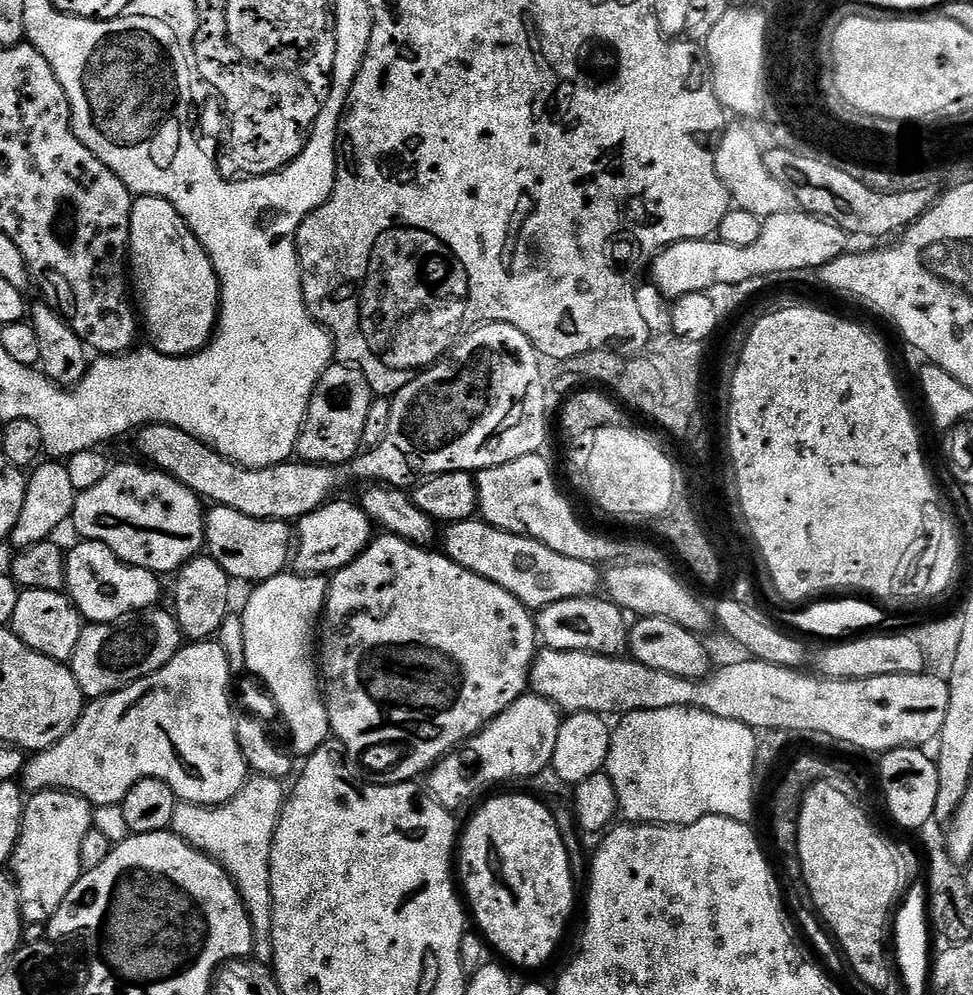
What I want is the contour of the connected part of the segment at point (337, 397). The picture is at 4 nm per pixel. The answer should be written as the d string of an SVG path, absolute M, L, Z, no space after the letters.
M339 362L329 364L324 373L320 375L320 380L316 383L314 394L308 403L308 413L296 443L295 455L305 464L330 464L333 466L351 464L357 456L361 455L364 443L362 430L366 427L366 414L370 414L373 399L372 387L368 385L366 378L357 368Z

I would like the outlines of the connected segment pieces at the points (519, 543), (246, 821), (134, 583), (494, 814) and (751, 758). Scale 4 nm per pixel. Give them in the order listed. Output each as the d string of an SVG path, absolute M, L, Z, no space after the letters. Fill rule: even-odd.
M479 518L459 520L456 524L449 524L443 529L443 555L449 556L455 564L462 565L466 570L502 586L514 598L518 598L530 610L539 610L550 606L554 602L562 602L579 596L595 596L602 588L602 572L597 565L582 562L578 558L566 558L566 554L558 554L558 550L550 550L542 542L532 540L528 536L515 536L513 532L503 532L492 528Z
M253 775L242 786L234 799L224 804L205 806L203 804L177 803L172 819L171 831L182 837L192 848L206 853L228 873L246 906L246 914L252 927L252 956L259 964L271 965L274 958L274 894L270 894L270 850L274 842L276 827L280 824L280 813L284 811L286 788L281 781L265 776Z
M80 540L72 549L70 547L67 549L66 580L68 582L66 592L72 603L75 604L85 621L94 624L109 624L115 620L122 620L126 616L131 616L133 612L145 612L147 608L157 607L161 603L161 577L145 568L125 564L124 561L117 558L114 550L110 550L110 546L106 546L102 542Z
M496 796L486 801L473 814L472 821L465 828L463 825L458 840L458 880L471 919L472 916L476 919L475 927L495 951L497 948L505 956L503 959L509 965L540 968L559 950L576 904L578 880L572 874L566 842L562 842L562 834L547 803L532 796Z
M663 708L662 710L644 710L642 712L630 712L623 717L620 725L615 725L610 742L610 754L606 771L610 782L614 782L614 790L618 790L618 802L620 803L619 815L629 824L659 824L661 826L679 826L693 824L707 816L721 816L722 818L734 818L734 822L752 824L752 811L756 804L752 799L756 796L758 785L754 778L754 762L756 761L756 745L758 736L753 729L748 728L742 722L730 722L730 718L718 718L709 712L703 712L697 708Z

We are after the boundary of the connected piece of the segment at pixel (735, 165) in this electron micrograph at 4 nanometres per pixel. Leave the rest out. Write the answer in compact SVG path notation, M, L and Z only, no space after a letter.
M732 123L720 133L720 139L714 149L718 178L726 186L731 203L742 210L750 210L750 214L761 218L797 211L794 194L790 194L787 186L782 186L782 182L774 179L770 170L766 170L765 149L760 148L759 142L740 125L743 123Z

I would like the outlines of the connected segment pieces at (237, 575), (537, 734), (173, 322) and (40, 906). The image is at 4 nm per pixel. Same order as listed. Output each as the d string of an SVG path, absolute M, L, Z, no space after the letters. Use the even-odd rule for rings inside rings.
M212 506L204 517L204 542L207 555L213 556L233 581L259 582L281 575L290 564L290 545L294 532L286 520L259 520L238 510Z
M525 694L498 718L490 721L476 736L443 756L427 773L427 791L444 808L457 810L467 800L484 792L488 784L500 784L515 776L536 776L552 767L554 746L558 746L558 730L562 713L555 704L535 694Z
M139 196L133 199L128 262L130 288L134 293L134 304L143 331L144 328L148 331L147 343L167 356L192 356L195 352L202 351L212 339L212 333L216 331L216 320L220 316L220 279L216 277L212 259L172 203L157 196Z
M33 792L27 797L24 805L24 817L20 819L18 842L12 851L10 872L18 886L20 895L20 919L25 925L47 925L52 915L66 902L66 894L74 890L74 882L82 874L82 841L86 839L92 826L94 808L86 798L77 792Z

